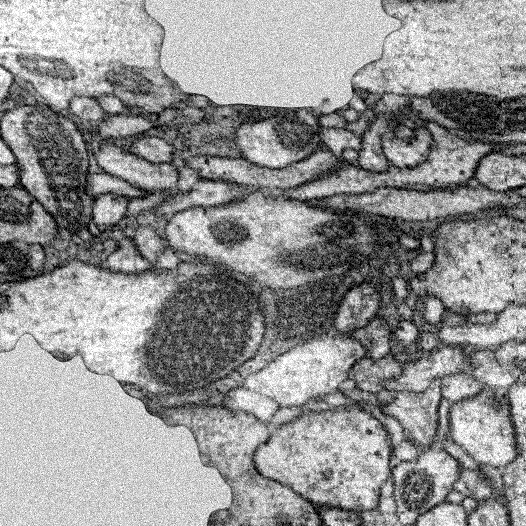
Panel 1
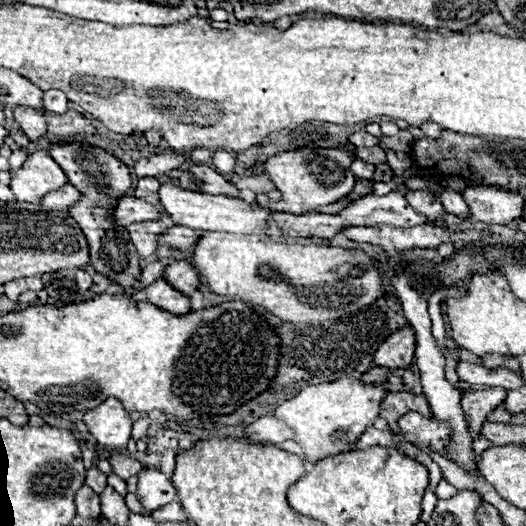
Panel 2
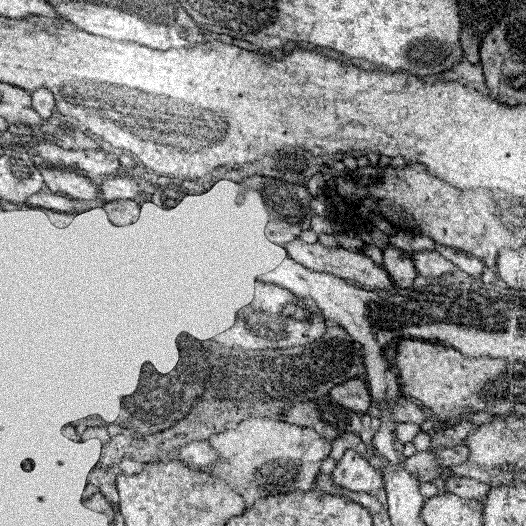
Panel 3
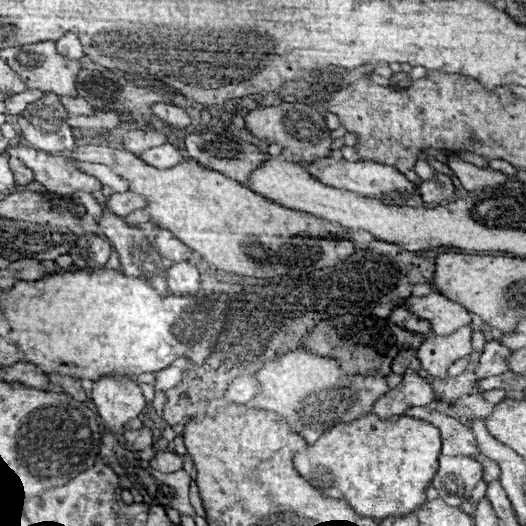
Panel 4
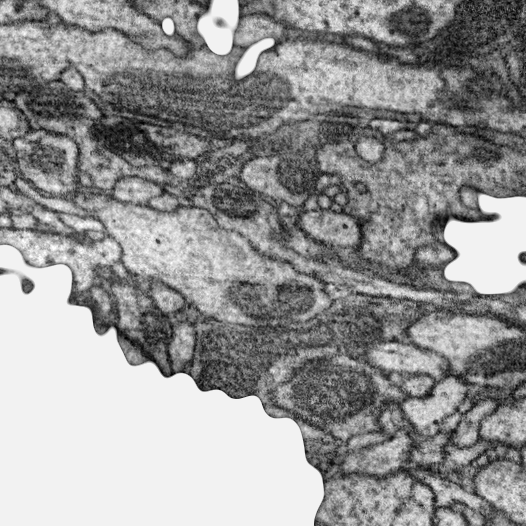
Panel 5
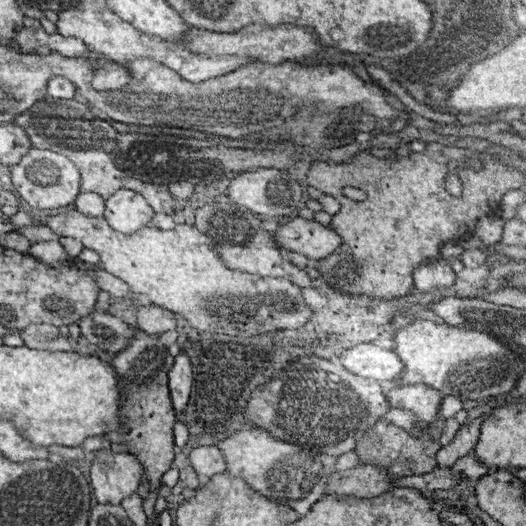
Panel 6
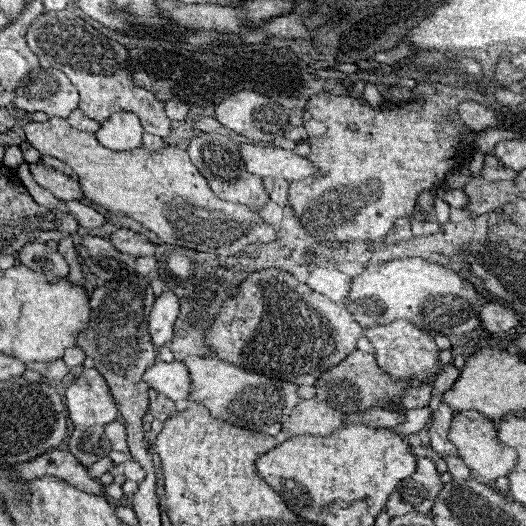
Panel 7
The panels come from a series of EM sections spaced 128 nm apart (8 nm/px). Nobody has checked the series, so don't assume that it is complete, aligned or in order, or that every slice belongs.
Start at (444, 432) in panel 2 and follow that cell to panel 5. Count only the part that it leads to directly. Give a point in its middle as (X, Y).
(385, 459)

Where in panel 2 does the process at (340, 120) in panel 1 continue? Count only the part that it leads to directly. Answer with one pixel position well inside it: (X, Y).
(376, 155)

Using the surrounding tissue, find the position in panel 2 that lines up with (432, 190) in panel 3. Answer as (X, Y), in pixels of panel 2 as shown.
(457, 144)

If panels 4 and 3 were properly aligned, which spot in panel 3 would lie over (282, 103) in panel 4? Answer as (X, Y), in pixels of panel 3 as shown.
(254, 174)

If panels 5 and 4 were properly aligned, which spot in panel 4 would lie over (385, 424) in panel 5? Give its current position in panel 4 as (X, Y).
(391, 369)

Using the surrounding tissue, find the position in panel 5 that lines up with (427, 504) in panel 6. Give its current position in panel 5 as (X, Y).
(425, 493)

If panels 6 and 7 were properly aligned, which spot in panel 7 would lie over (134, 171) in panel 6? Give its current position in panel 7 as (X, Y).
(127, 91)

